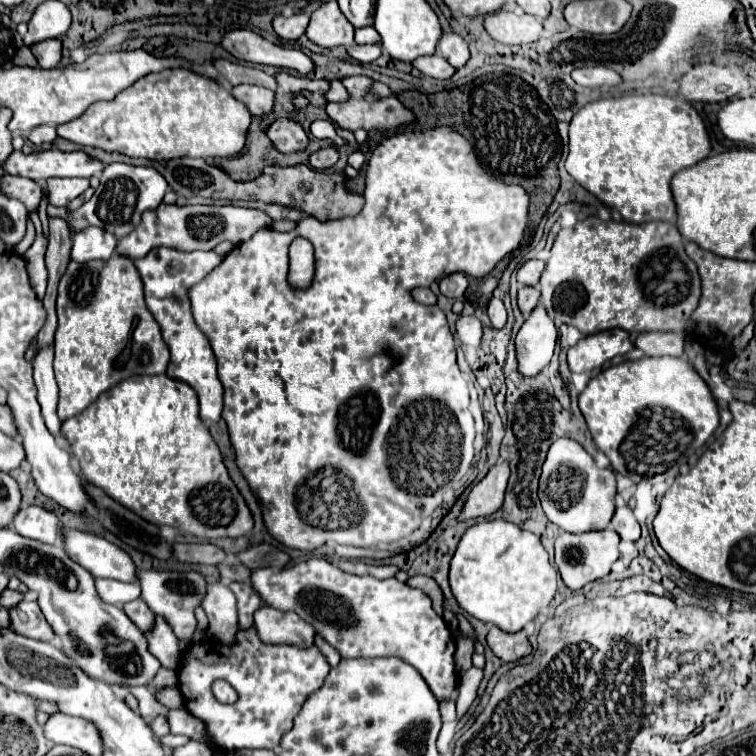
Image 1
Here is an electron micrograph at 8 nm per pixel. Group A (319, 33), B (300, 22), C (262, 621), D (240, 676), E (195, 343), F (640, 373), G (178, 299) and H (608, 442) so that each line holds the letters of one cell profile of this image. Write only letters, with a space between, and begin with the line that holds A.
A
B
C
D
E G
F H

